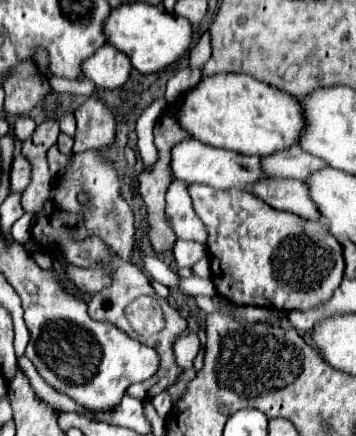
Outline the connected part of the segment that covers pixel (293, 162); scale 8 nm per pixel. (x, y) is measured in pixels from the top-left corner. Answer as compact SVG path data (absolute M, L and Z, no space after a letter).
M301 147L285 149L283 153L273 153L269 157L263 157L263 169L269 177L289 177L289 179L307 181L309 175L325 167L329 165L323 159L313 157Z

